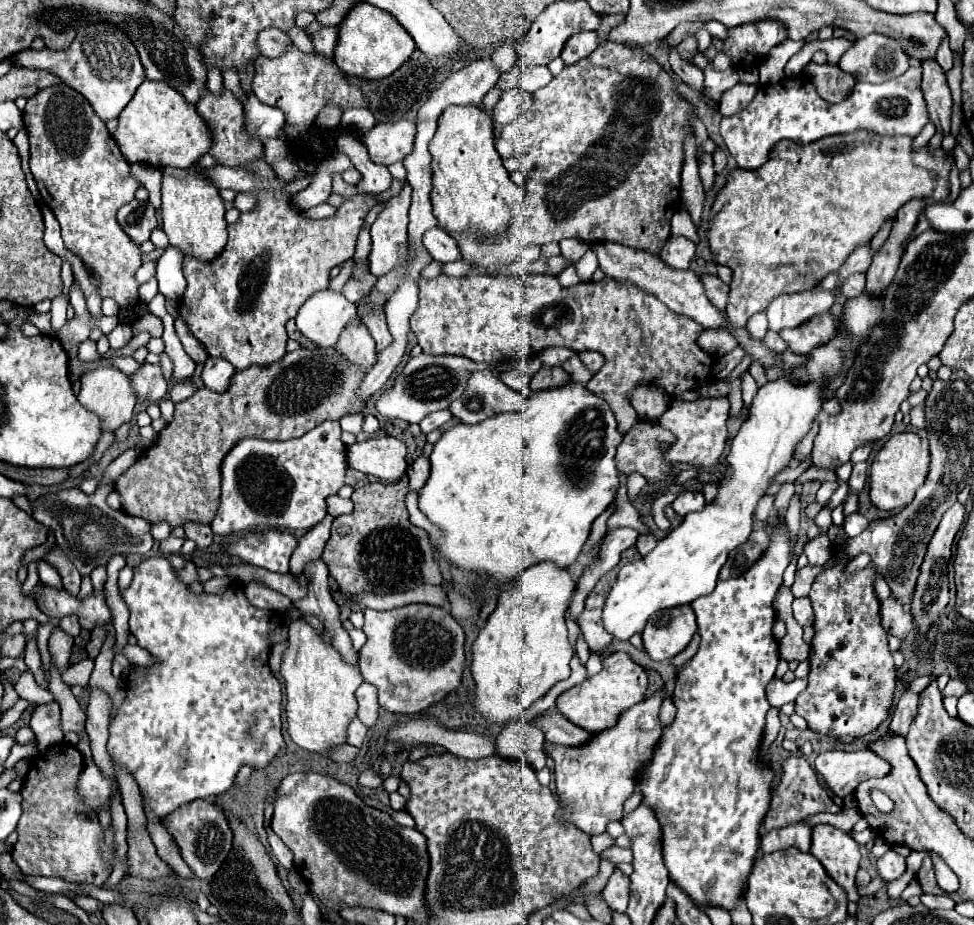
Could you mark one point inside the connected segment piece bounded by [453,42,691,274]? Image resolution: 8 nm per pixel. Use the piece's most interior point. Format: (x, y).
(605, 134)

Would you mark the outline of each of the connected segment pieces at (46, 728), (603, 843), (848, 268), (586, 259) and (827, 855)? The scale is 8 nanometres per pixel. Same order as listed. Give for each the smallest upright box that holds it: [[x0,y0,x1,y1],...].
[[31,702,63,752],[591,832,616,854],[839,240,873,282],[575,248,599,282],[811,824,859,902]]

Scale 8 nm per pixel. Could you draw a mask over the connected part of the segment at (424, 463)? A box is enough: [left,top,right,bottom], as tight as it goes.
[407,456,431,492]

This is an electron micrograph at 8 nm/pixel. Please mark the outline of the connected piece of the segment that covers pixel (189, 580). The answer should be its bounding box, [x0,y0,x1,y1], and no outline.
[177,560,199,584]

